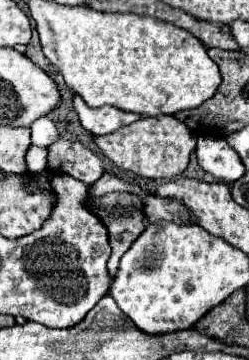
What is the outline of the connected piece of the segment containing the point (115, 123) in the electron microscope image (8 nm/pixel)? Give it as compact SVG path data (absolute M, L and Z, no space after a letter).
M73 93L73 109L77 111L81 125L91 135L109 135L109 133L141 119L137 113L123 113L121 109L115 109L115 107L93 109L75 93Z

